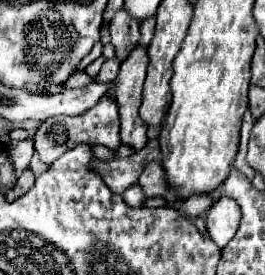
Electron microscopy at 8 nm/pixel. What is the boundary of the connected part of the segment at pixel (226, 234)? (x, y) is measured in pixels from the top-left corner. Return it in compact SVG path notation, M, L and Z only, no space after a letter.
M221 196L207 210L207 218L205 218L207 234L211 236L211 240L219 248L225 248L227 242L235 236L237 226L239 226L239 218L241 218L239 206L231 198L225 198L225 196Z

